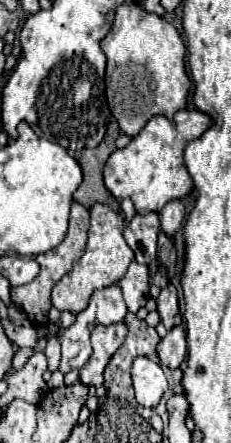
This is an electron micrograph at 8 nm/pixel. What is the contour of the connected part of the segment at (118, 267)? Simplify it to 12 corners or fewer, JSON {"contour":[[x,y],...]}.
{"contour":[[91,208],[87,248],[53,288],[59,312],[79,314],[135,256],[125,220]]}

